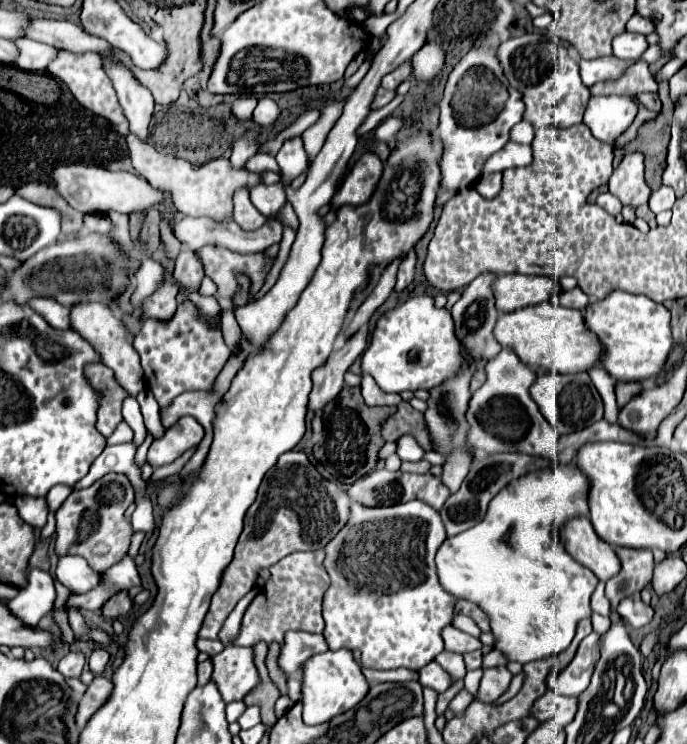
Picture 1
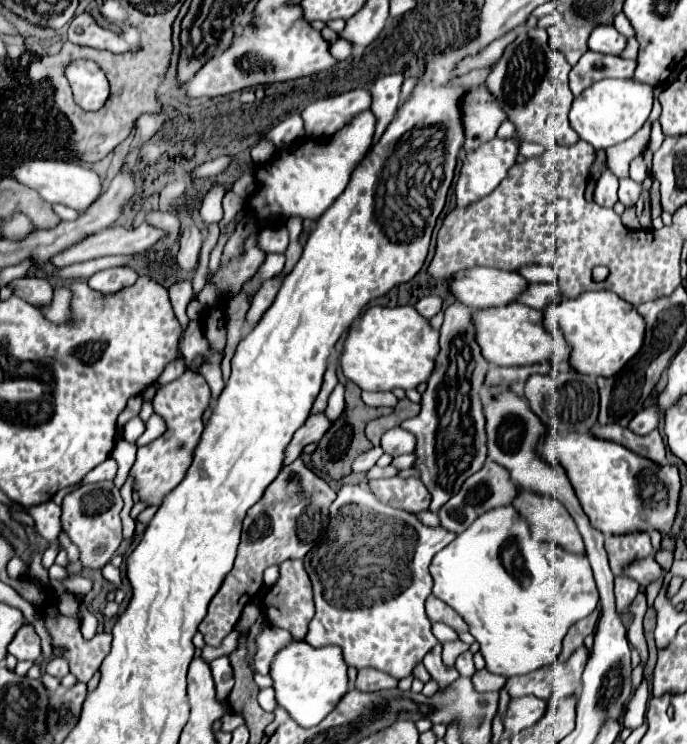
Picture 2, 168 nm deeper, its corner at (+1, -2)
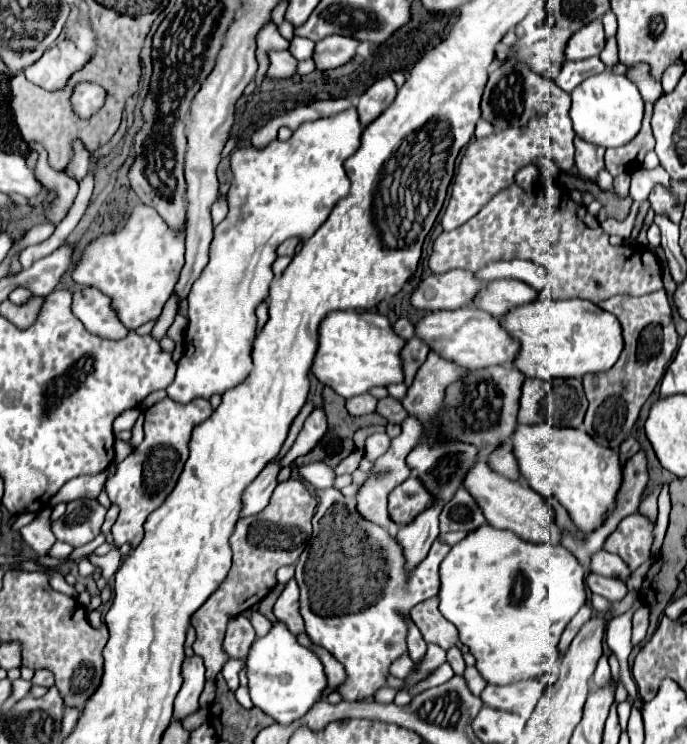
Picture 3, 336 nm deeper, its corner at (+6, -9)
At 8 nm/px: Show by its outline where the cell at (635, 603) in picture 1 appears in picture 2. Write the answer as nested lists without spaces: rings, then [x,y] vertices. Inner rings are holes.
[[[616,577],[614,593],[616,593],[616,607],[618,607],[620,615],[630,611],[630,605],[632,605],[634,597],[638,595],[638,591],[640,591],[640,585],[634,583],[634,579],[630,579],[630,577]]]

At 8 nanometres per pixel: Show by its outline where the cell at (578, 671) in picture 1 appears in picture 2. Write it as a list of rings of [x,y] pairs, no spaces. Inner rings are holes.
[[[580,647],[578,651],[574,651],[574,655],[564,665],[556,661],[528,675],[510,677],[506,681],[506,689],[510,697],[536,695],[544,701],[548,701],[554,693],[556,693],[556,699],[564,699],[566,695],[576,695],[576,691],[582,685],[580,677],[586,667],[588,655],[590,655],[588,649]]]

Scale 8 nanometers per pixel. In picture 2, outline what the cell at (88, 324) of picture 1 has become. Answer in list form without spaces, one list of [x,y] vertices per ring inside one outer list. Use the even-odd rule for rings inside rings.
[[[54,289],[54,301],[42,309],[52,323],[70,323],[70,289]]]

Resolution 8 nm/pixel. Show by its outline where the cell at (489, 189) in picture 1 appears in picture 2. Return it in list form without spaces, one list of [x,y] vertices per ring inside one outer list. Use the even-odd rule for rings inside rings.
[[[492,139],[470,153],[456,183],[458,205],[470,205],[490,195],[506,177],[506,171],[516,163],[516,155],[518,143],[512,139]]]

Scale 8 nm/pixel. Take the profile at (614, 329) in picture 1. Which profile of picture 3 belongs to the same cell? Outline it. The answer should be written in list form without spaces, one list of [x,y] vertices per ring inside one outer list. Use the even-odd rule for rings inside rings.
[[[537,298],[529,304],[515,306],[503,314],[499,322],[519,342],[519,354],[511,366],[529,378],[581,378],[587,372],[605,372],[617,362],[623,350],[621,324],[617,318],[593,306],[589,300]]]

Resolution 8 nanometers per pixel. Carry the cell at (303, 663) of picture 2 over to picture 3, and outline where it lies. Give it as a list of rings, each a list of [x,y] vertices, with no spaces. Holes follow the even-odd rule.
[[[277,620],[265,636],[253,640],[247,654],[247,680],[251,702],[279,724],[291,724],[301,718],[321,698],[321,690],[327,686],[321,660],[297,644],[281,620]]]

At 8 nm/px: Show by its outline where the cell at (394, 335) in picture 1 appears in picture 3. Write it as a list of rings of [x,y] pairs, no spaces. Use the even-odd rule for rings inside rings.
[[[333,312],[321,320],[319,348],[313,358],[311,374],[343,398],[365,394],[373,386],[397,384],[403,382],[399,358],[403,344],[389,320],[377,312]]]

